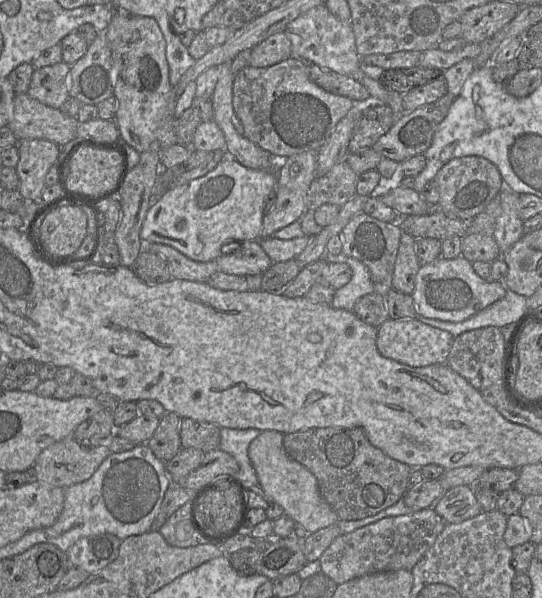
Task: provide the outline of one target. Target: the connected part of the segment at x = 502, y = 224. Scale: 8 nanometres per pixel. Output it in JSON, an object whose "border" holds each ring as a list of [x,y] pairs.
{"border":[[[504,183],[504,188],[499,192],[500,196],[500,214],[496,219],[495,231],[493,238],[500,248],[501,252],[509,249],[523,235],[523,219],[519,214],[519,194],[515,193]]]}

